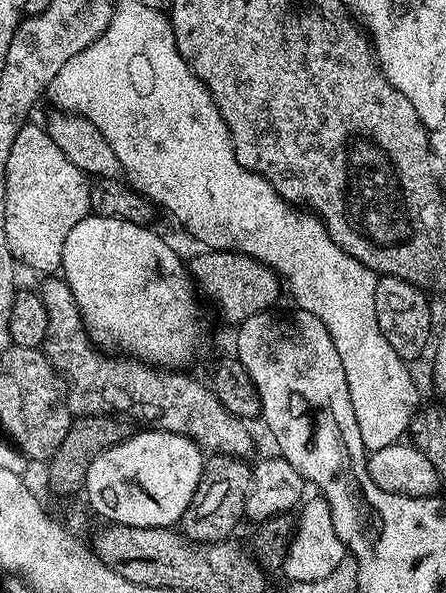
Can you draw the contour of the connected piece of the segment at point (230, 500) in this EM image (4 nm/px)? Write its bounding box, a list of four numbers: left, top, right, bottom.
[179,453,252,541]

